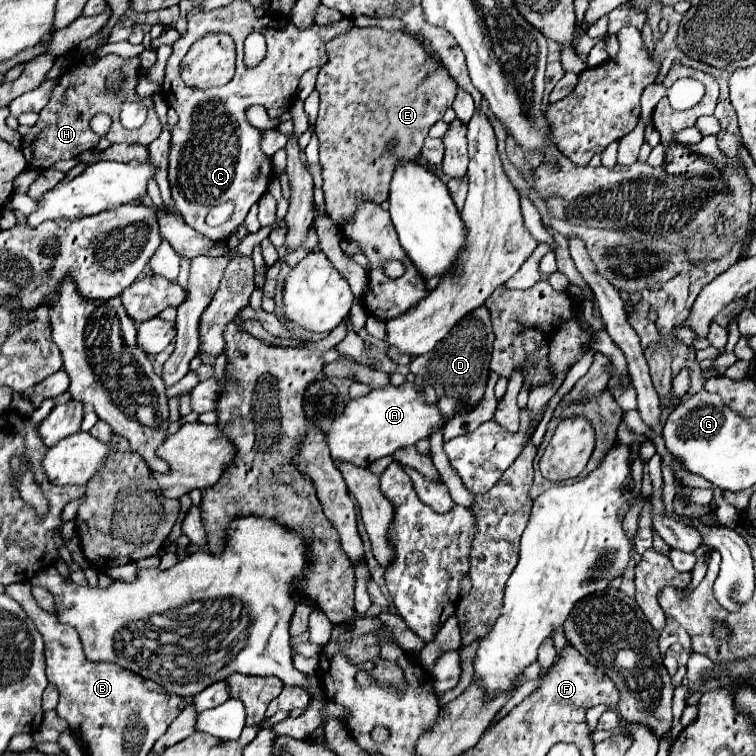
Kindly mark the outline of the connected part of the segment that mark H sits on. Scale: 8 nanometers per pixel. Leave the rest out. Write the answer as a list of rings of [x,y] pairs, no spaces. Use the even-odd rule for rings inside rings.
[[[106,54],[102,58],[98,58],[94,64],[88,64],[84,60],[84,56],[80,56],[74,64],[70,64],[62,76],[58,78],[58,84],[52,88],[50,92],[50,100],[48,104],[40,110],[40,116],[38,116],[38,122],[30,128],[30,132],[22,138],[22,146],[20,150],[24,152],[24,158],[28,160],[30,166],[34,168],[50,168],[52,164],[56,164],[58,160],[70,160],[70,158],[76,158],[78,154],[86,152],[86,150],[92,150],[98,146],[100,142],[100,136],[96,136],[88,122],[94,114],[98,112],[104,112],[104,114],[110,114],[114,124],[110,128],[110,132],[106,134],[106,138],[110,142],[138,142],[138,144],[150,144],[154,138],[158,138],[158,134],[162,132],[162,124],[156,116],[156,110],[152,106],[152,100],[150,98],[140,98],[136,94],[136,86],[138,86],[138,78],[140,78],[140,72],[142,72],[142,66],[140,66],[140,58],[134,56],[134,58],[122,58],[122,56],[116,56],[116,54]],[[114,70],[122,70],[126,74],[126,84],[124,84],[124,90],[122,90],[122,96],[104,96],[104,80],[114,72]],[[122,100],[138,100],[142,102],[146,108],[148,108],[148,118],[146,122],[136,128],[136,130],[128,130],[120,124],[120,104]]]

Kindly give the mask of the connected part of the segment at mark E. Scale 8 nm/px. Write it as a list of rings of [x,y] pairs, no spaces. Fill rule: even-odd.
[[[352,28],[346,34],[332,38],[326,46],[328,62],[320,68],[316,88],[320,92],[320,112],[316,120],[316,136],[320,140],[320,166],[324,178],[324,198],[326,210],[334,224],[342,224],[344,218],[350,218],[362,200],[382,204],[388,198],[392,170],[400,160],[416,160],[434,170],[438,176],[440,170],[428,164],[420,150],[428,136],[428,130],[444,116],[452,106],[456,94],[456,80],[448,74],[442,64],[436,64],[424,52],[422,44],[416,38],[408,38],[402,32],[386,32],[380,28]]]

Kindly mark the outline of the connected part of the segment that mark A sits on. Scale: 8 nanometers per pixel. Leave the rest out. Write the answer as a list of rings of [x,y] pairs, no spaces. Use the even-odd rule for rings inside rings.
[[[410,382],[402,384],[400,388],[390,384],[386,388],[370,390],[362,398],[350,400],[344,406],[344,412],[326,432],[326,442],[334,460],[364,468],[382,456],[392,456],[398,448],[412,446],[418,440],[428,438],[436,428],[444,428],[444,418],[436,404],[424,404],[424,394],[418,392]]]

